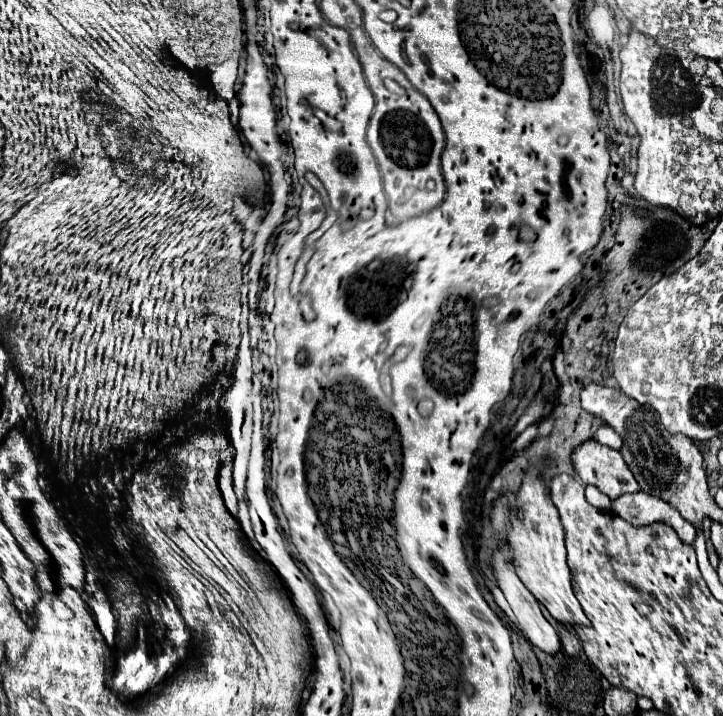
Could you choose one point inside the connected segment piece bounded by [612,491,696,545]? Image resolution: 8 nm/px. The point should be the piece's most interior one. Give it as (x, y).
(639, 509)

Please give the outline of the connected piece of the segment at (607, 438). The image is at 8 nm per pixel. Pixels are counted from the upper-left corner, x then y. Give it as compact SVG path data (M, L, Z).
M602 425L602 427L598 429L596 441L602 443L602 445L606 445L606 447L610 447L610 449L616 449L616 451L620 451L620 447L622 447L622 441L620 441L618 433L612 431L610 425Z

